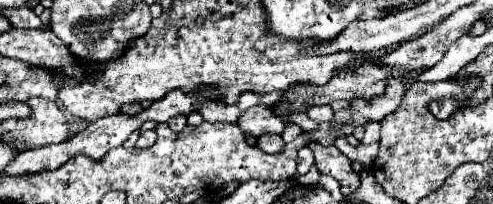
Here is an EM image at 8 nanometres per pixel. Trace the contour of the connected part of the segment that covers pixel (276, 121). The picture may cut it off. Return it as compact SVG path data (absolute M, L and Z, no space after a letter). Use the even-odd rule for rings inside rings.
M257 105L257 107L251 107L251 109L241 113L241 117L237 119L237 127L245 135L259 137L259 135L265 135L265 133L281 135L283 129L285 129L285 123L279 117L275 117L275 113L269 107Z

